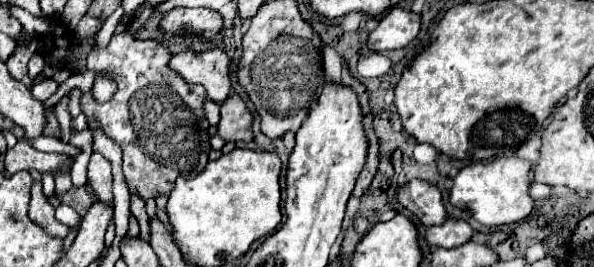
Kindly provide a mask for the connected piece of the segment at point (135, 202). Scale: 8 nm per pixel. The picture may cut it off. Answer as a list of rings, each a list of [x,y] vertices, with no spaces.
[[[137,194],[130,195],[130,210],[137,218],[140,227],[140,238],[144,241],[150,241],[150,225],[146,213],[145,202]]]

